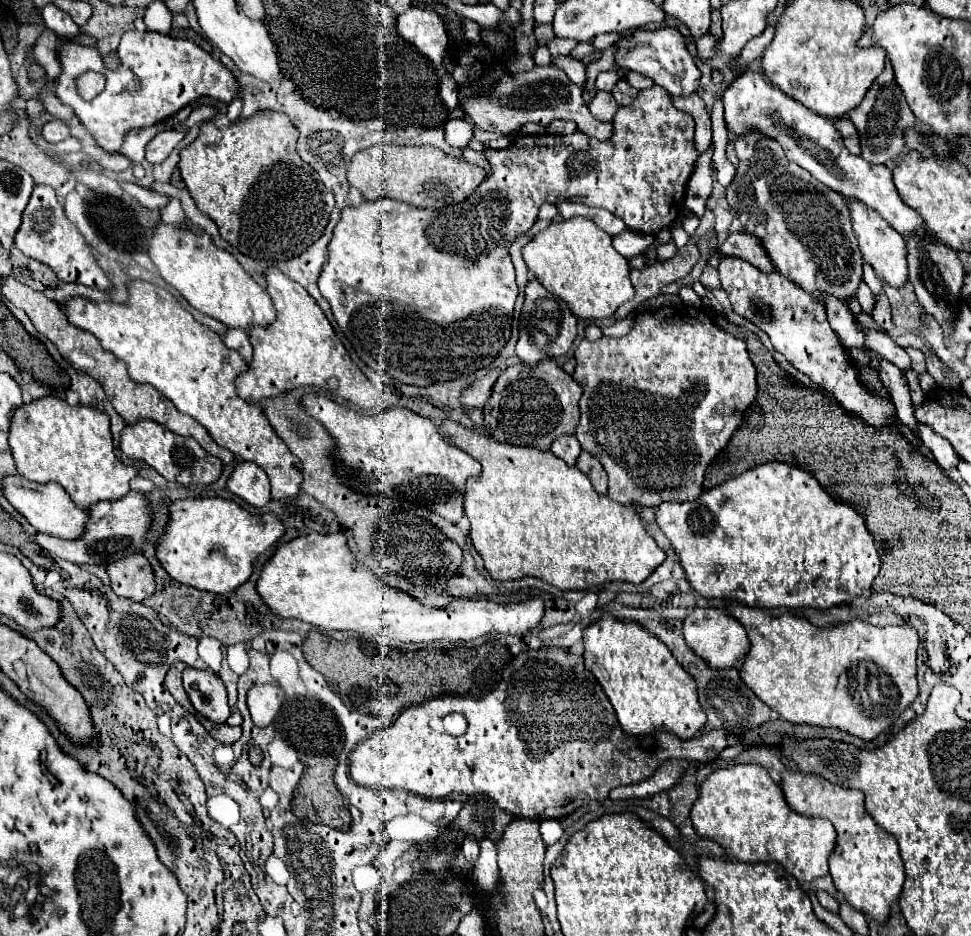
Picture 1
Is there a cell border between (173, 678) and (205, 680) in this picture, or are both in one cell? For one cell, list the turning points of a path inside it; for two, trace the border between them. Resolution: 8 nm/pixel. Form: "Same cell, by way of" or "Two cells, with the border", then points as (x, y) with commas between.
Two cells, with the border (187, 667), (183, 672), (183, 686), (197, 714)

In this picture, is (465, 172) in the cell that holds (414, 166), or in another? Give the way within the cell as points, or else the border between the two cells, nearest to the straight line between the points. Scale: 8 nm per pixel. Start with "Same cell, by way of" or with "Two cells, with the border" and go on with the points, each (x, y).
Same cell, by way of (442, 174)

